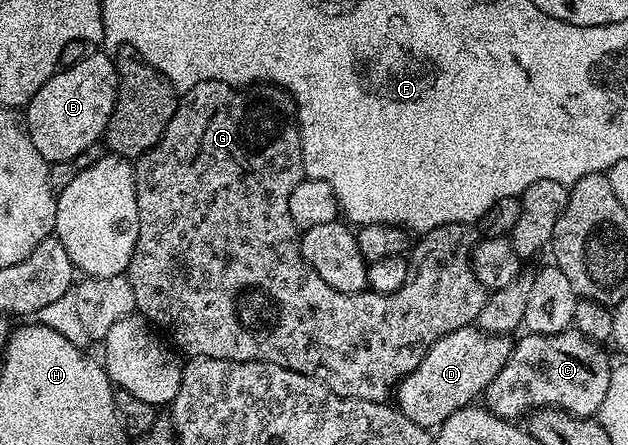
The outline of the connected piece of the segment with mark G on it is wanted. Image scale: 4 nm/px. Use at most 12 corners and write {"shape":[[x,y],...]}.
{"shape":[[279,86],[182,91],[134,163],[135,309],[191,358],[387,402],[472,325],[470,222],[392,294],[301,256]]}

